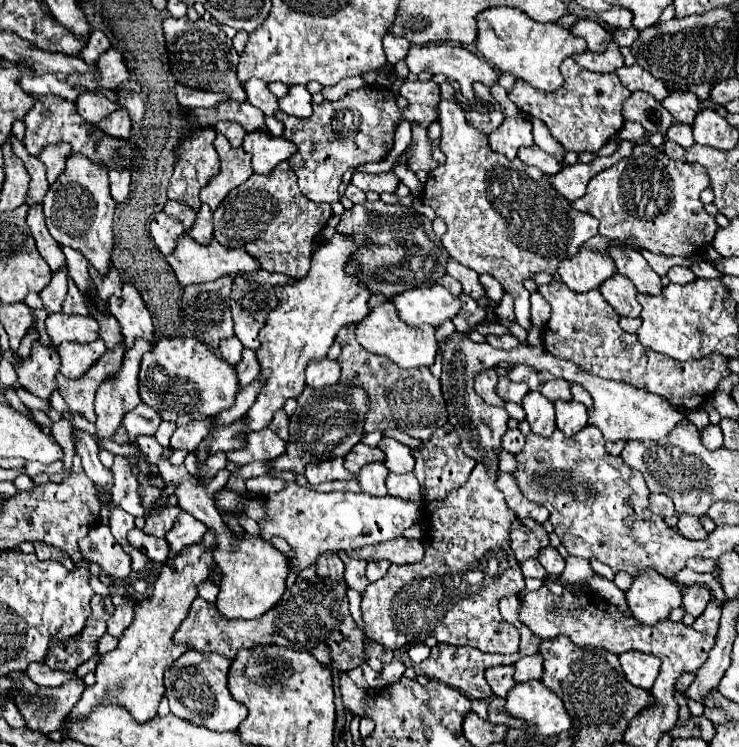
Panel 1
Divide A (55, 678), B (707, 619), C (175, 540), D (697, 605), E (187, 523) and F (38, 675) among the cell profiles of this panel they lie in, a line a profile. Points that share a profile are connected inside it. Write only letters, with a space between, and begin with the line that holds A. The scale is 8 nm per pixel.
A F
B
C E
D

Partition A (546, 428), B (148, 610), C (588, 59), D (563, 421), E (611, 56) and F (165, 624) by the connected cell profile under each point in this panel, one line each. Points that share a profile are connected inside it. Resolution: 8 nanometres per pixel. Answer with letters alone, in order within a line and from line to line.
A
B F
C E
D

